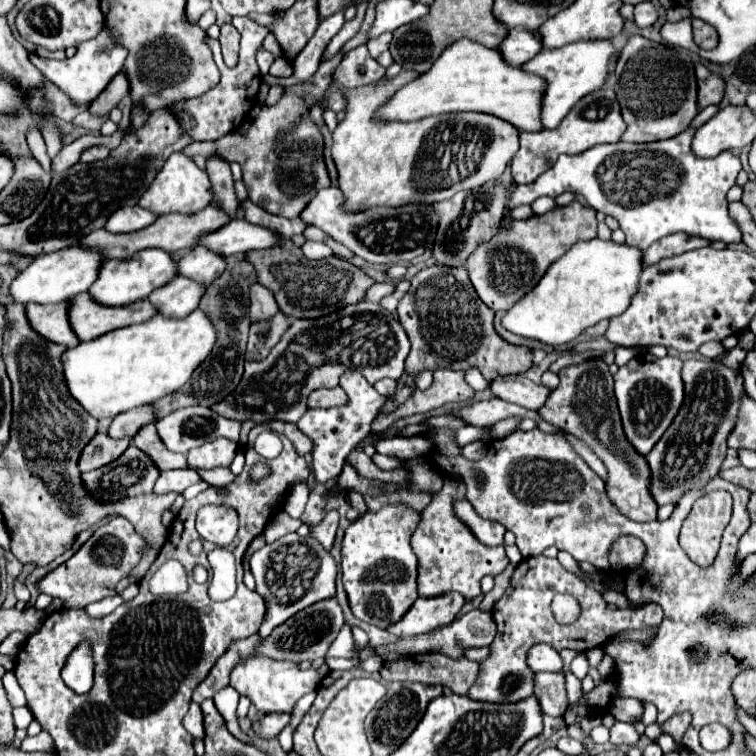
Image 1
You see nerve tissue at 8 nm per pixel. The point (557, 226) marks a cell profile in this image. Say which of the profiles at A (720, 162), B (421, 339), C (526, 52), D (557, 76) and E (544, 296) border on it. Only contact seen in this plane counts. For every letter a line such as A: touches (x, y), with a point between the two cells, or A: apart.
A: touches (510, 225)
B: touches (476, 291)
C: apart
D: apart
E: touches (548, 267)

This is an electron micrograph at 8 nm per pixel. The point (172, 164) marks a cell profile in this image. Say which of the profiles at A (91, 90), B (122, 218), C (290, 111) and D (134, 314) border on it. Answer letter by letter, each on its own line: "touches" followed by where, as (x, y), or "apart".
A: apart
B: touches (147, 210)
C: touches (185, 155)
D: apart

